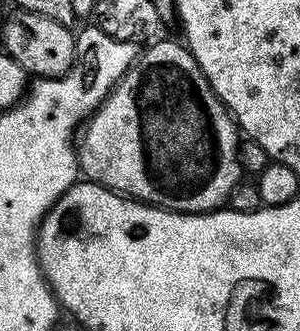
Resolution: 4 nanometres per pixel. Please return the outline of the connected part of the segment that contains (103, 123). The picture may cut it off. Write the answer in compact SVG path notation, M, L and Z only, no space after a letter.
M153 40L149 49L137 56L124 78L83 126L78 141L80 171L95 185L104 185L125 197L159 205L162 209L177 213L210 213L227 206L232 192L241 184L242 134L227 107L210 87L206 75L202 75L202 67L198 67L187 45L179 40L160 40Z

